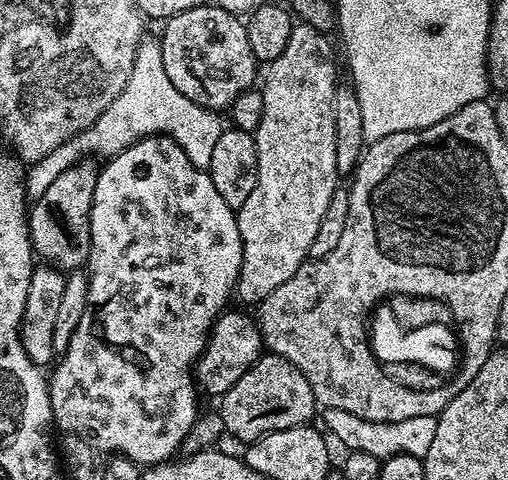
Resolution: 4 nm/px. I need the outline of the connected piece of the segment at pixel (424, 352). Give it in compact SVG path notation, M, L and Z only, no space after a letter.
M381 304L372 313L369 322L369 341L371 350L380 363L390 366L393 363L416 365L432 373L447 374L456 369L459 359L458 337L448 324L429 322L409 331L398 322L394 312Z

